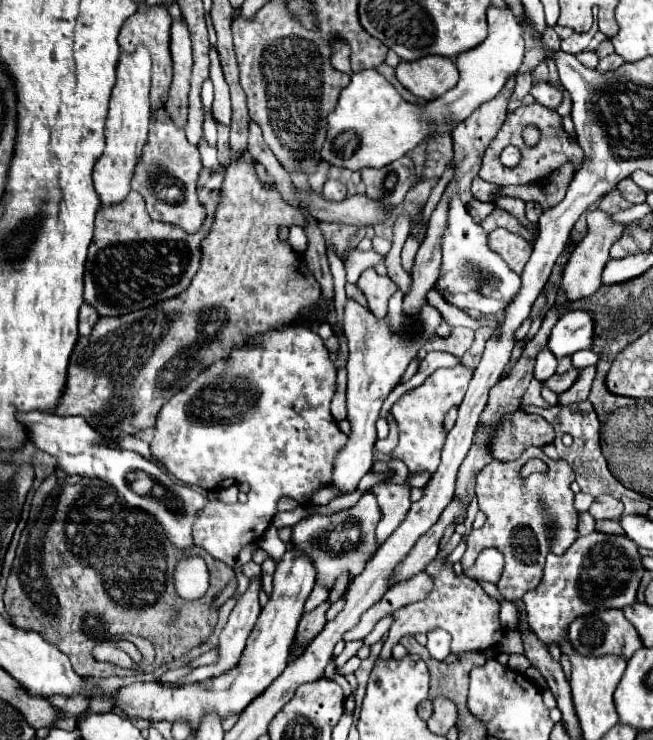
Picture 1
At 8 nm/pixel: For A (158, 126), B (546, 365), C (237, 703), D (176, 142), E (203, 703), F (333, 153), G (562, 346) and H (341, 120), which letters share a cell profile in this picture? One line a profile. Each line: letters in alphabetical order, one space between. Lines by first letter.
A D
B
C E
F H
G

